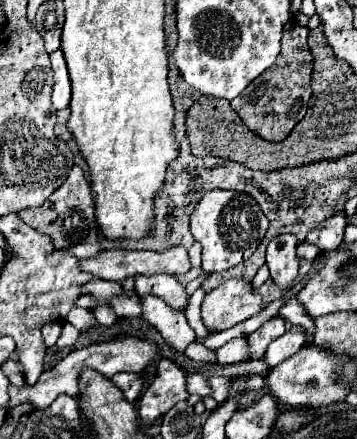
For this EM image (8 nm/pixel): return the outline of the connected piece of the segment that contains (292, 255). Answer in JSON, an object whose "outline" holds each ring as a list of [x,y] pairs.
{"outline":[[[280,234],[270,240],[266,250],[266,264],[270,266],[272,280],[284,290],[298,276],[296,246],[298,246],[298,240],[294,234]]]}

